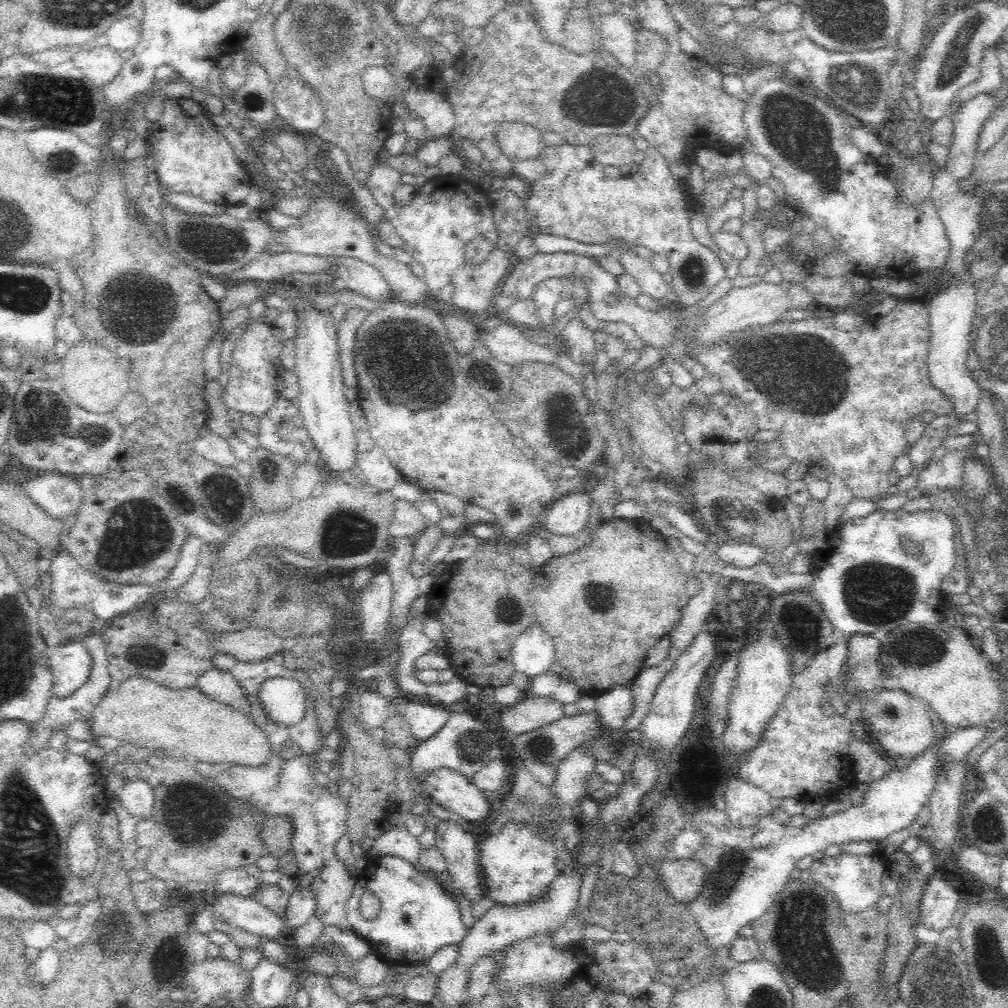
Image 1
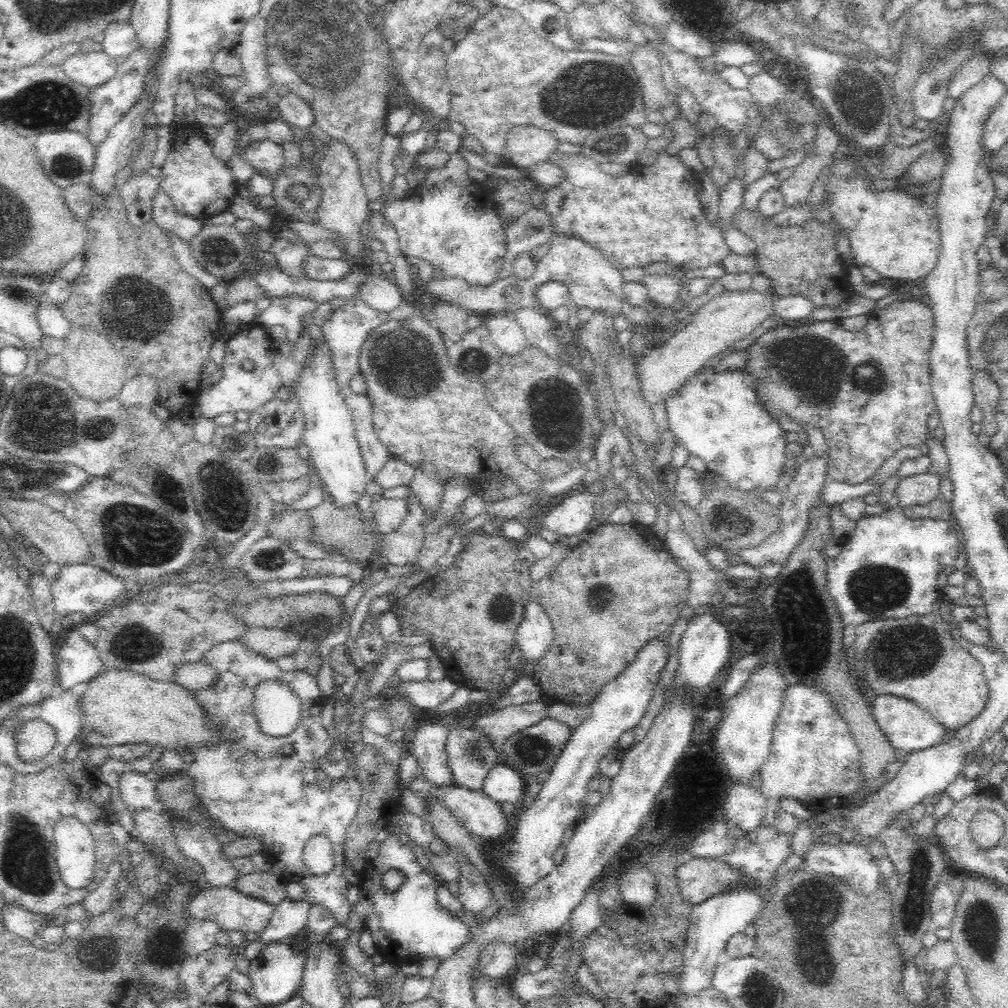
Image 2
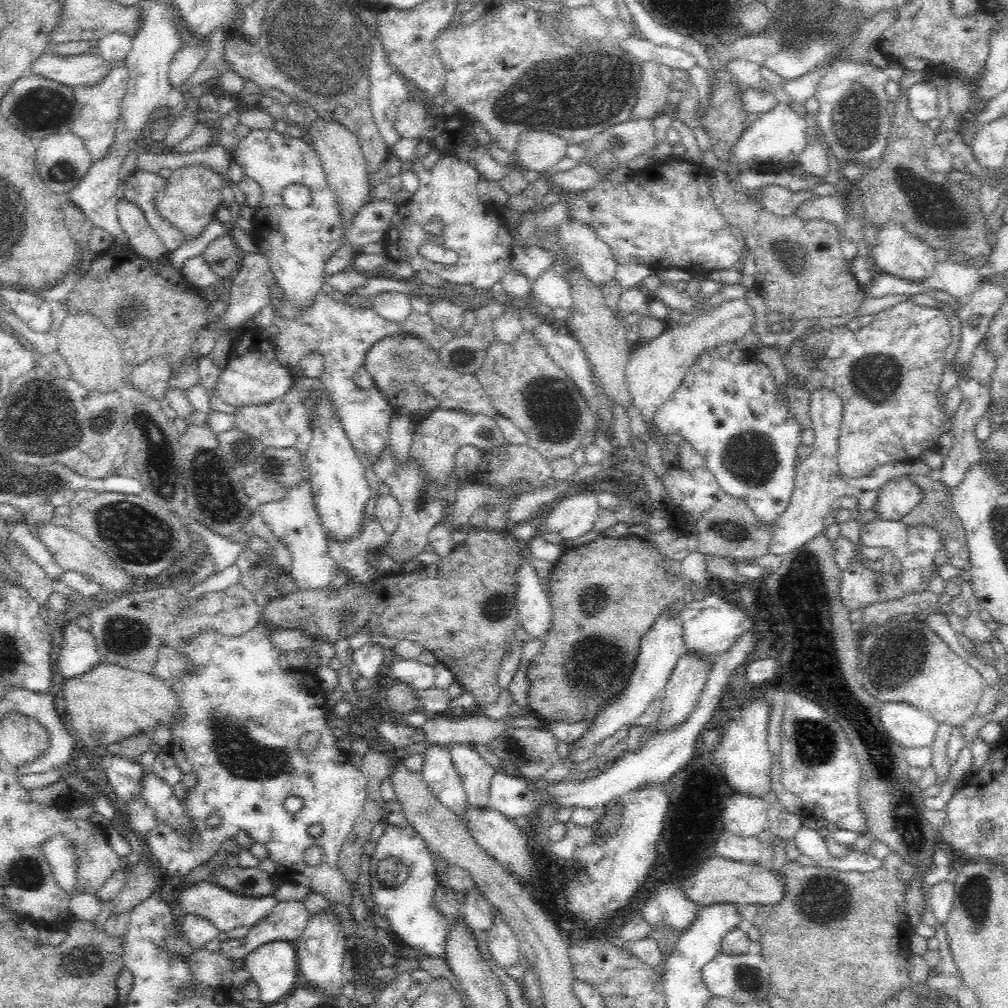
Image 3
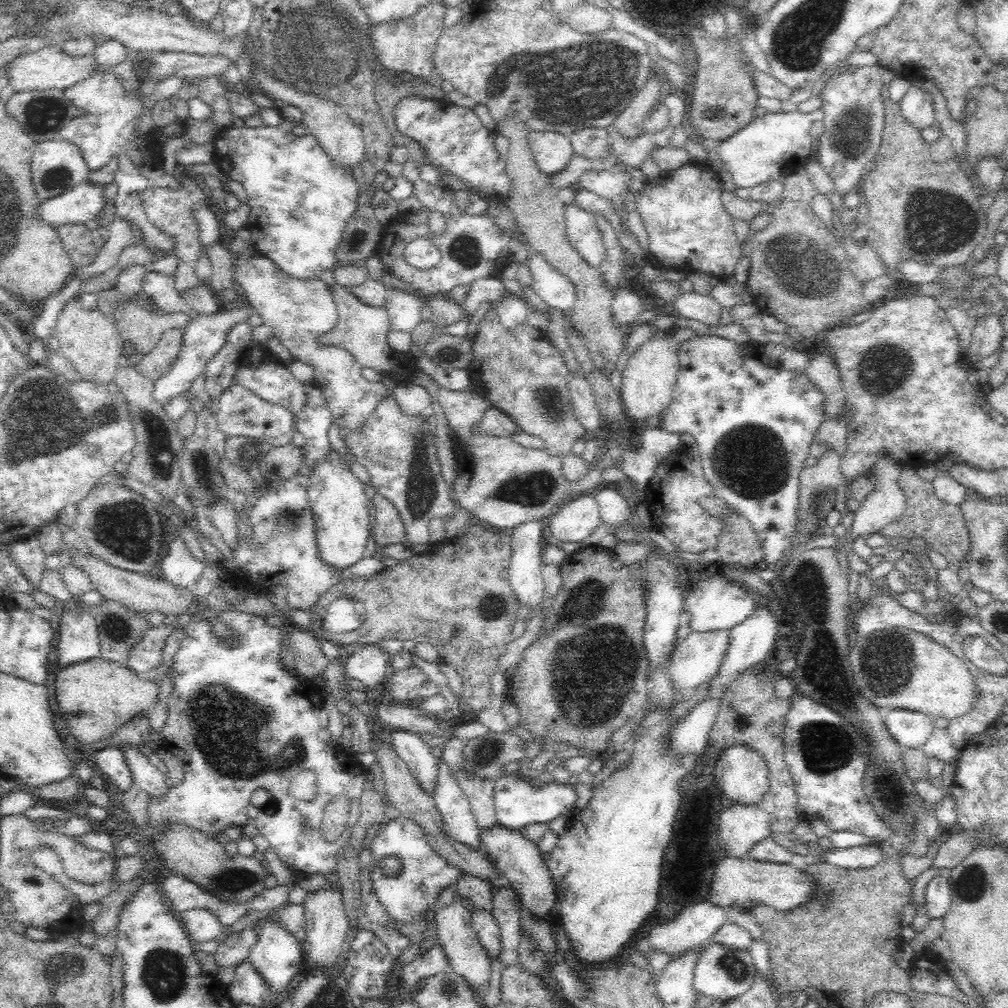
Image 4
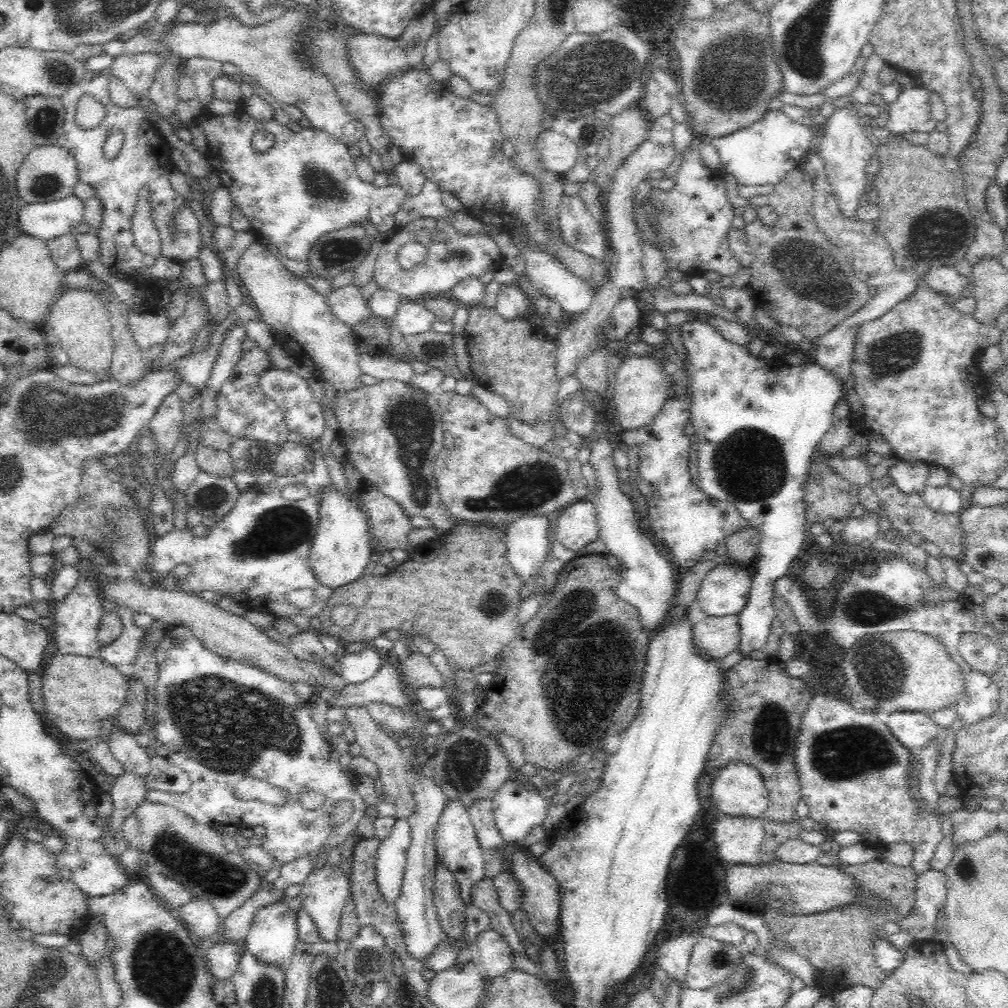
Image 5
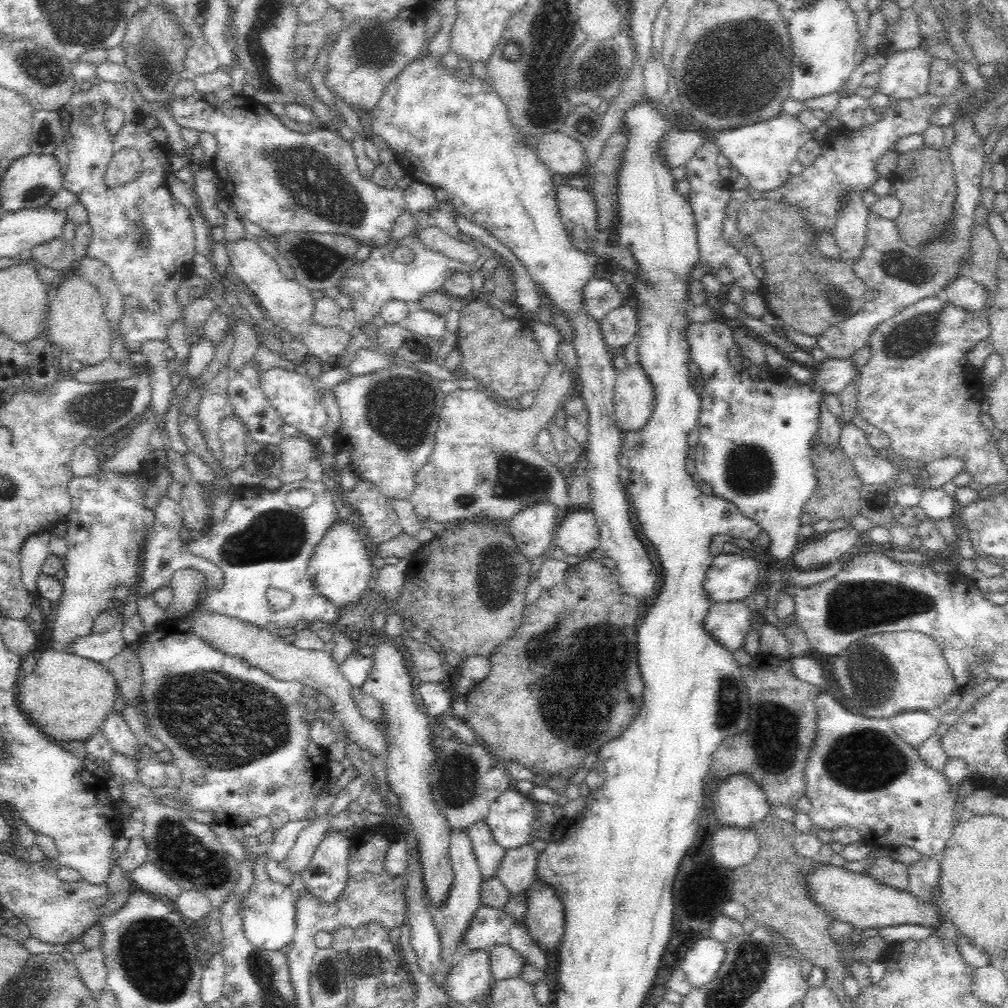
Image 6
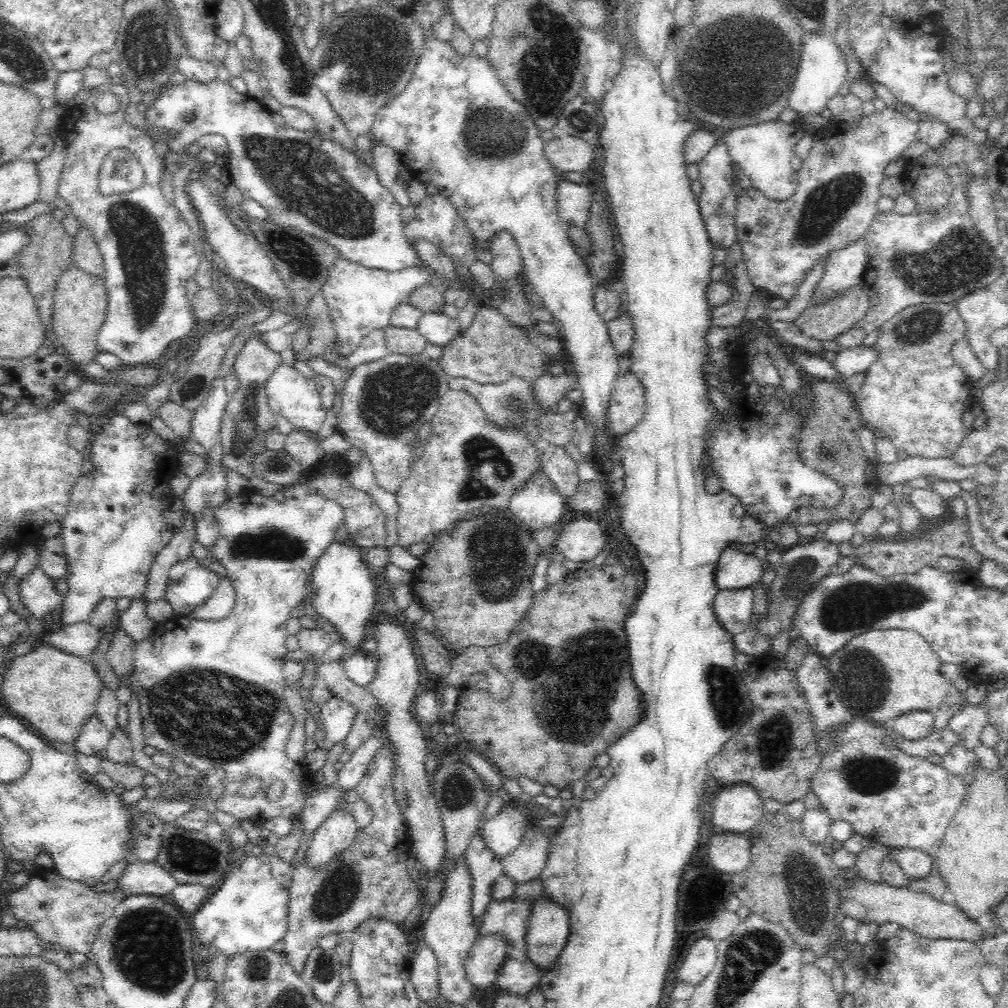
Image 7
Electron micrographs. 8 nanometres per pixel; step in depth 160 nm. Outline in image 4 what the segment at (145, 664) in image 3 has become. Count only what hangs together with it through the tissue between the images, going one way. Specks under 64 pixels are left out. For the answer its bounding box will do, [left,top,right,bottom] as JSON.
[92,600,153,666]

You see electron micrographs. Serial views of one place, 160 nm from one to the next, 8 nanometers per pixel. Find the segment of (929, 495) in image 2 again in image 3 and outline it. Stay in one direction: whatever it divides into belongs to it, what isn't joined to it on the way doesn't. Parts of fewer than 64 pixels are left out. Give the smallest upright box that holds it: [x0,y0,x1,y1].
[875,477,924,520]

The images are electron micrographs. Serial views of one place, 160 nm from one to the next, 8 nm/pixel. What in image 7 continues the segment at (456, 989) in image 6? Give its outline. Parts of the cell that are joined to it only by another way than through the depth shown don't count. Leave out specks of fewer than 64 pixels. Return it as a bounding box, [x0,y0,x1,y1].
[464,936,508,990]

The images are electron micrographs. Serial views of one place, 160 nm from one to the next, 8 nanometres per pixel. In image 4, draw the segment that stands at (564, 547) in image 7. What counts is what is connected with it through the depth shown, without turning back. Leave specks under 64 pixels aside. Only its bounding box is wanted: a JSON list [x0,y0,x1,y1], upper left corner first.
[550,493,601,542]

